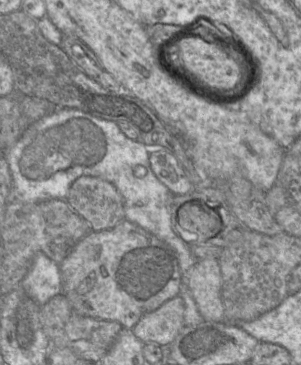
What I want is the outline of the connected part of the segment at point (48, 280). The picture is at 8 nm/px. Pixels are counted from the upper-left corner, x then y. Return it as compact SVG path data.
M38 252L20 285L31 299L42 306L62 294L60 266L43 252Z

